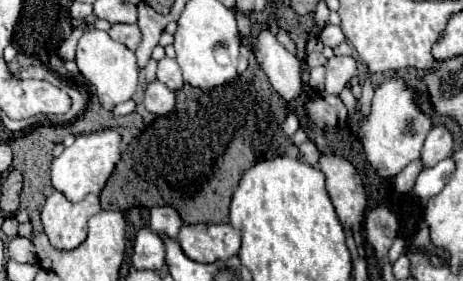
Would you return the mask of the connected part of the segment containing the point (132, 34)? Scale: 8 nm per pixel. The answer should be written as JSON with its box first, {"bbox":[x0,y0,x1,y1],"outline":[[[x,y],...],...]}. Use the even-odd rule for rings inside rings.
{"bbox":[109,25,141,51],"outline":[[[113,25],[109,35],[111,35],[111,39],[123,43],[131,51],[135,51],[139,47],[139,43],[141,43],[139,25]]]}

